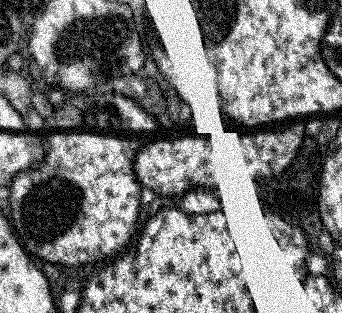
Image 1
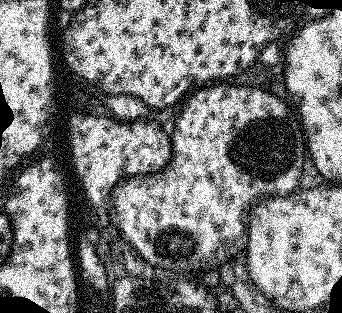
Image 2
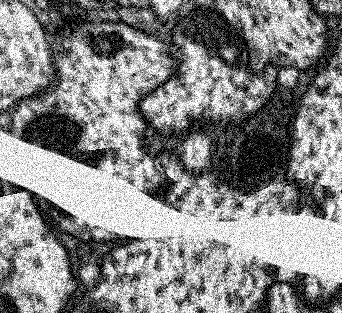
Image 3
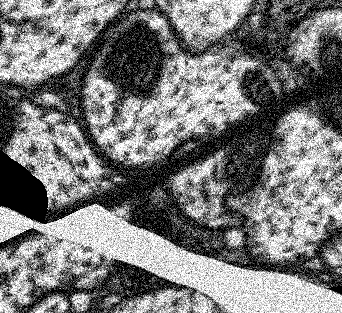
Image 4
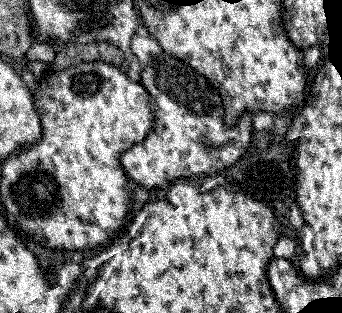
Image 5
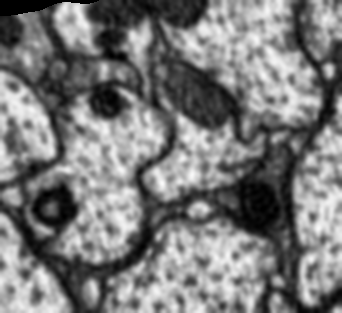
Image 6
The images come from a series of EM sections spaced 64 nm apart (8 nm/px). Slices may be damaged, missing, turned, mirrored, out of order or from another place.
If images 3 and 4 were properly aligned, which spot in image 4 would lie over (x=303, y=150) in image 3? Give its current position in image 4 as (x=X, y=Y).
(x=147, y=305)

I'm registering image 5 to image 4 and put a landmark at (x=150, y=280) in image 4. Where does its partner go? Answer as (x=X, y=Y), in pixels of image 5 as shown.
(x=287, y=175)

